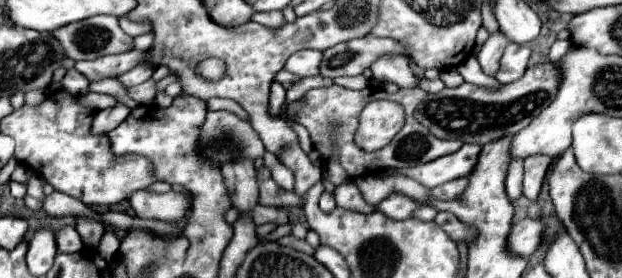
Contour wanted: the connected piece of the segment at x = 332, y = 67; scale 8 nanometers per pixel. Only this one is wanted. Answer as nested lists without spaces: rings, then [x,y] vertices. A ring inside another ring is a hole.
[[[373,34],[341,42],[329,50],[323,50],[319,74],[327,78],[357,76],[363,74],[371,62],[385,54],[405,54],[403,46],[391,38],[377,38]]]

